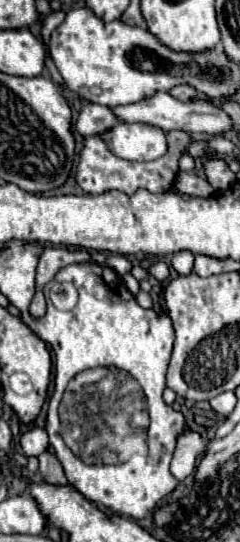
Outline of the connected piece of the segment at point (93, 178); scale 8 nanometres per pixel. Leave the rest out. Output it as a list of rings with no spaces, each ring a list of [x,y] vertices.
[[[169,131],[167,133],[169,151],[155,161],[137,163],[137,161],[125,161],[125,159],[115,157],[107,149],[107,145],[101,137],[91,135],[91,137],[87,137],[85,147],[81,151],[81,161],[79,161],[77,175],[75,175],[77,183],[85,193],[91,193],[91,195],[99,195],[99,193],[105,193],[105,191],[123,191],[125,195],[133,195],[137,189],[147,189],[151,193],[165,193],[165,191],[171,189],[171,185],[175,181],[175,173],[179,171],[177,161],[181,157],[181,153],[187,151],[189,141],[191,139],[185,131]]]

